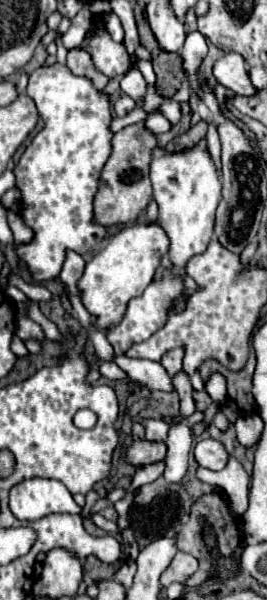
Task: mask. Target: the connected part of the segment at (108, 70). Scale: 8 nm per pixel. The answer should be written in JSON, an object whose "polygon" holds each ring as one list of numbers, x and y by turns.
{"polygon":[[97,18,95,28,97,28,95,36,83,40,83,46,93,56,95,68,101,70,103,74,107,74,109,78,119,76,119,74,125,74,127,68,129,68,129,56,127,56,125,46,111,40,109,32,103,28,101,18]]}

